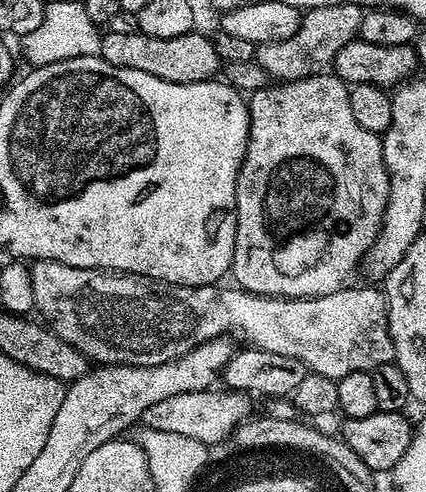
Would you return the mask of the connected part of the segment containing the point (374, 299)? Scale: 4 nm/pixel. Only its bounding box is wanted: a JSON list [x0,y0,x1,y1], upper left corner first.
[30,259,394,380]

